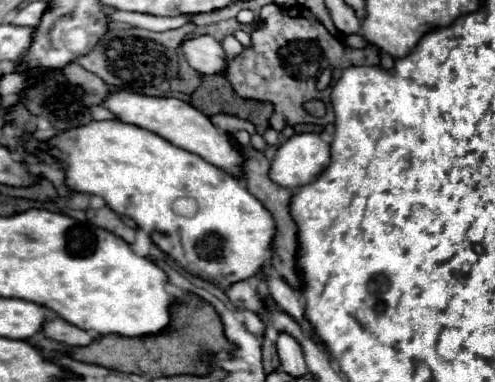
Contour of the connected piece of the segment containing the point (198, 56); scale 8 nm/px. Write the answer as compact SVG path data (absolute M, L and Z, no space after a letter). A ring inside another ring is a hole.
M199 36L183 42L183 52L191 68L195 68L203 76L225 74L227 72L227 56L221 44L211 36Z

